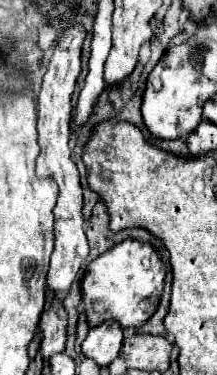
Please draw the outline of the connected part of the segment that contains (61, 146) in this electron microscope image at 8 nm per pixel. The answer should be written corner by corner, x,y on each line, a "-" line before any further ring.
73,26
69,30
63,32
63,36
59,38
53,58
49,62
49,68
43,76
43,86
39,92
39,118
37,118
37,134
39,134
39,156
35,162
35,170
37,170
37,178
53,178
59,186
59,200
57,206
53,210
55,214
55,250
51,256
51,264
49,264
49,272
47,272
47,298
55,296
55,298
65,298
71,290
71,282
75,278
75,274
79,272
83,260
89,254
87,248
87,238
85,238
85,230
83,230
83,192
81,192
81,184
79,184
79,172
77,166
71,160
71,150
69,150
69,138
71,138
71,96
75,90
75,82
77,76
81,72
81,44
85,40
85,30
81,26

